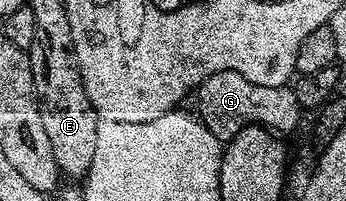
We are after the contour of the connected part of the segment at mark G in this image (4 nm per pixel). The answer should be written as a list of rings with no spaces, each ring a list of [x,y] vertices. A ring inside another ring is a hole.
[[[219,71],[211,75],[195,90],[197,109],[201,121],[222,143],[228,143],[248,125],[259,125],[277,135],[286,135],[301,121],[303,110],[289,85],[259,87],[235,71]]]

